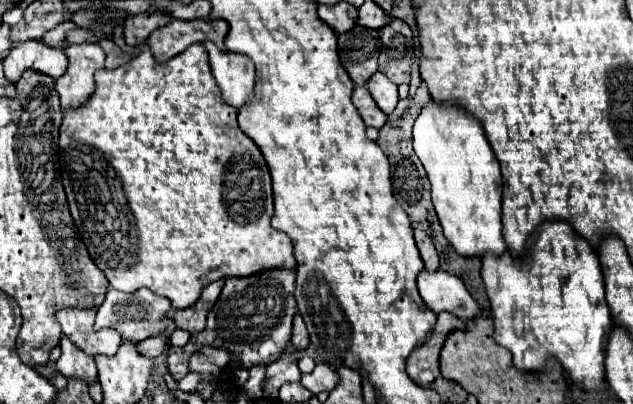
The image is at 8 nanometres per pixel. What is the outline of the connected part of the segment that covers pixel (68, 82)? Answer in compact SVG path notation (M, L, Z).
M69 44L65 48L69 58L67 72L55 80L55 90L61 100L63 112L69 108L79 108L95 90L95 70L103 68L105 52L99 44Z

